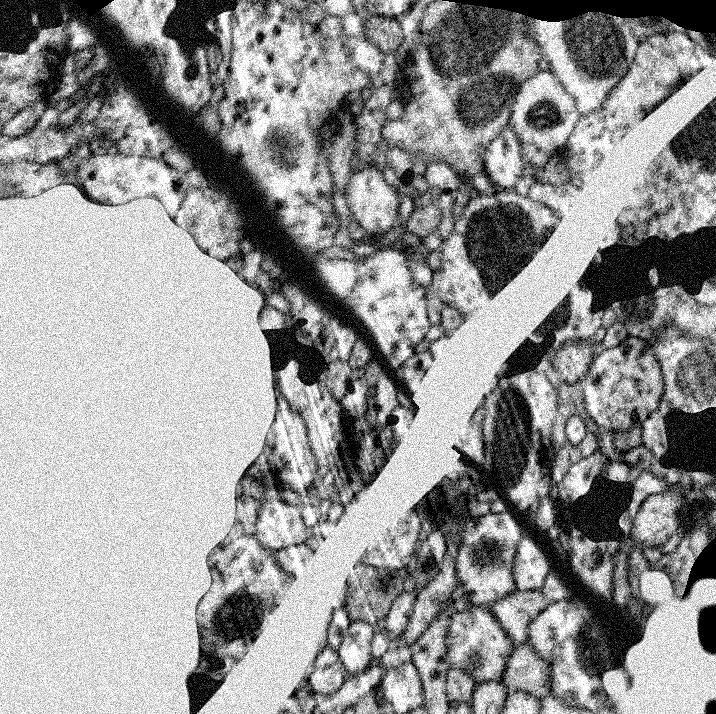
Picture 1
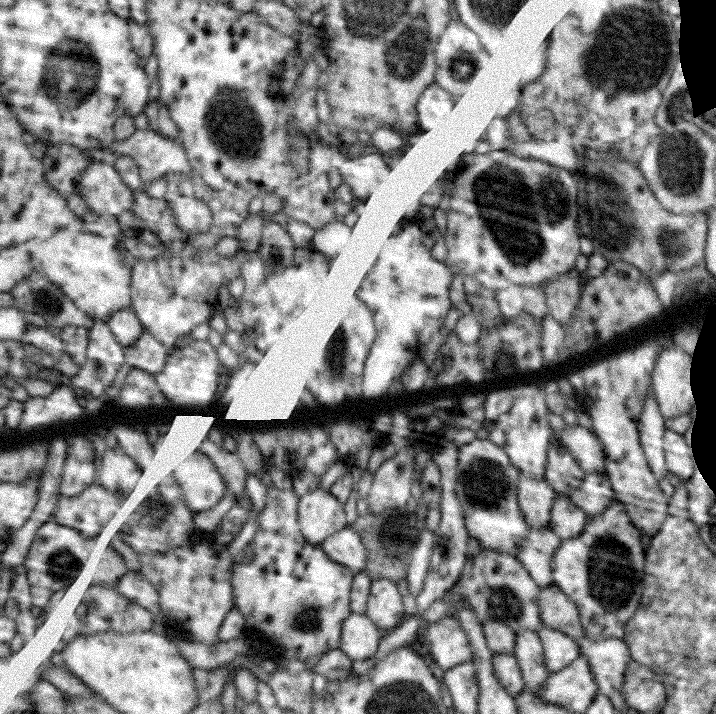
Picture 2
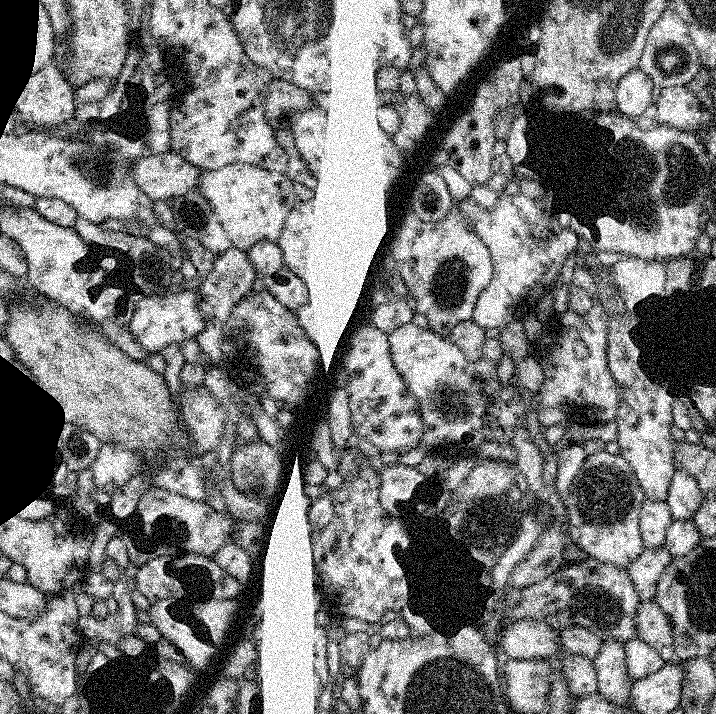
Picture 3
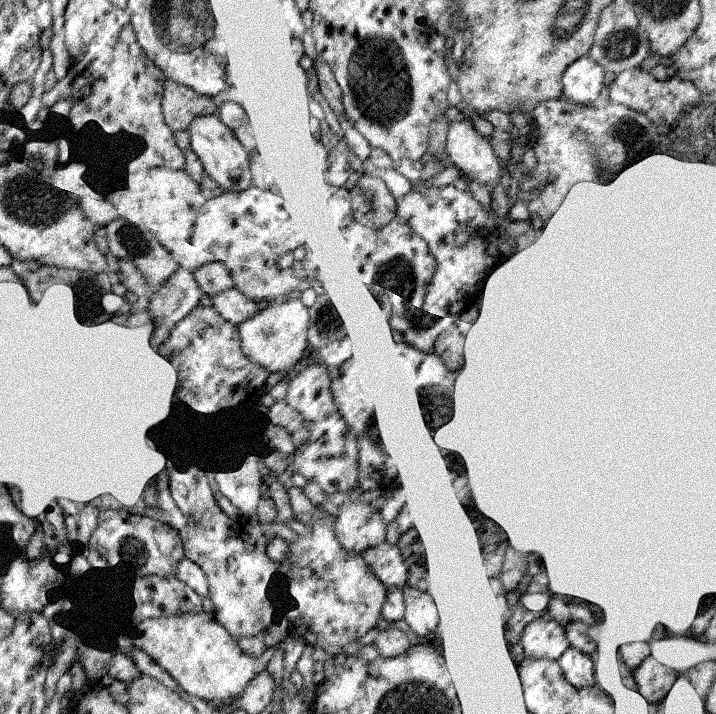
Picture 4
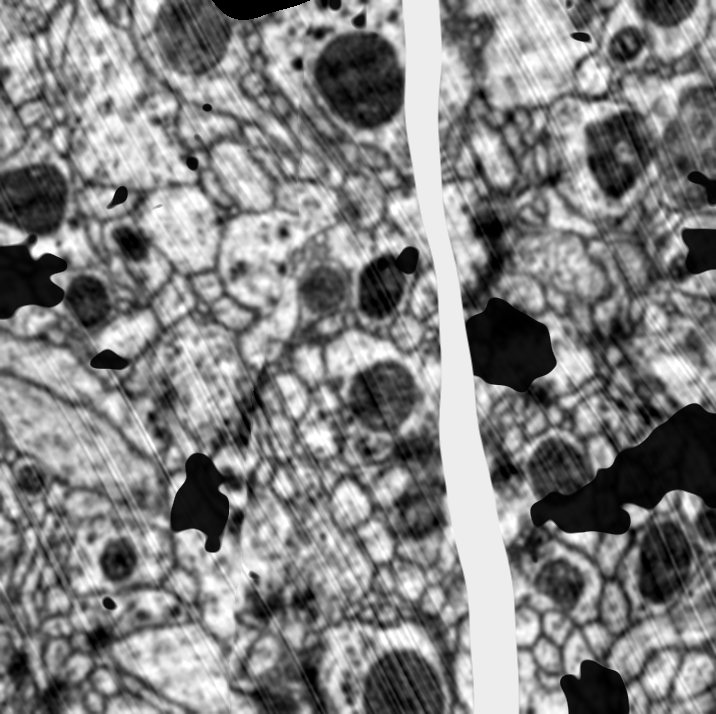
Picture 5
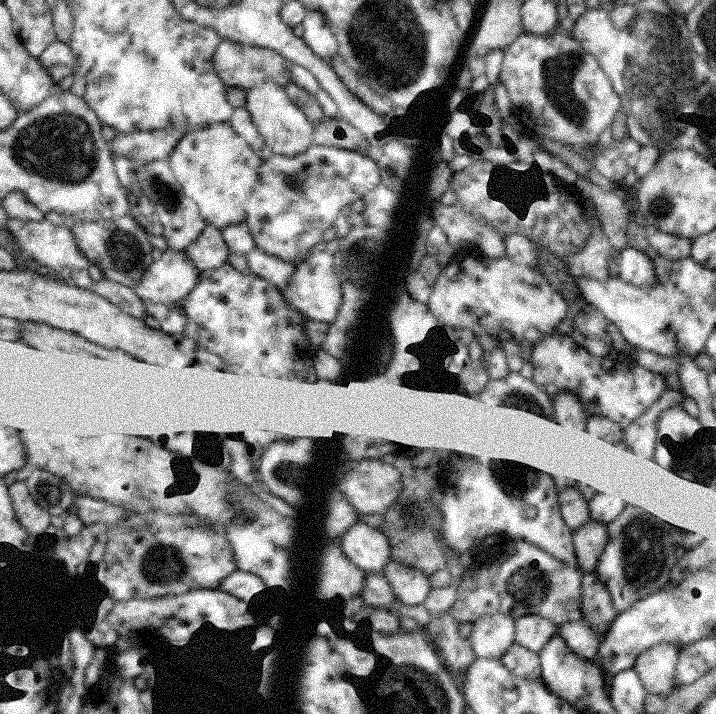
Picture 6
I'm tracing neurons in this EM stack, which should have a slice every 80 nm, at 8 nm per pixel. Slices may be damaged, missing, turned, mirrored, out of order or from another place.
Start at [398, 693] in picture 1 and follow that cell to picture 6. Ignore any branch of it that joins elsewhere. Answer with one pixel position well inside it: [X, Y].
[494, 636]

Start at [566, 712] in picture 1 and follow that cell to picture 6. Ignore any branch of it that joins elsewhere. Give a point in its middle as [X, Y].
[657, 666]

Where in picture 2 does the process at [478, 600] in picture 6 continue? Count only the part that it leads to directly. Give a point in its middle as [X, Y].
[498, 587]

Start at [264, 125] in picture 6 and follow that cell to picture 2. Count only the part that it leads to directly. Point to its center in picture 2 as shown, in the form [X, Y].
[104, 191]

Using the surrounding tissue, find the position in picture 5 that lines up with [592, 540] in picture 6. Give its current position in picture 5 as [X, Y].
[617, 549]

